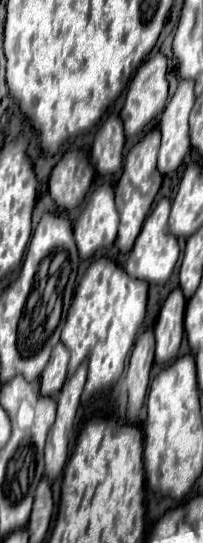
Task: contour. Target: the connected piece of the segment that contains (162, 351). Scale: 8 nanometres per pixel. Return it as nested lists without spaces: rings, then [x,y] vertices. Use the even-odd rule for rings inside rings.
[[[175,288],[165,304],[161,306],[161,312],[155,322],[155,362],[167,364],[177,356],[177,350],[181,346],[183,338],[183,314],[185,314],[185,296],[181,288]]]

